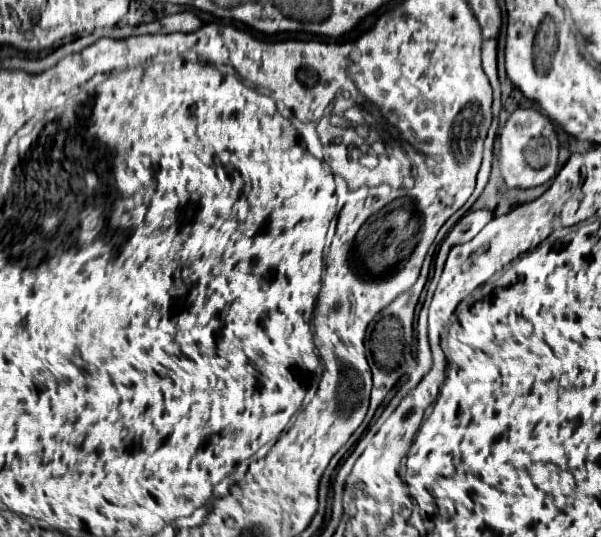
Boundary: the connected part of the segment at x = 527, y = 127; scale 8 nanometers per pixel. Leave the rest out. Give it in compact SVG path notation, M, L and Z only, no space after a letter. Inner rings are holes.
M516 110L498 136L498 168L506 188L534 188L548 182L556 174L558 138L554 124L536 110Z

